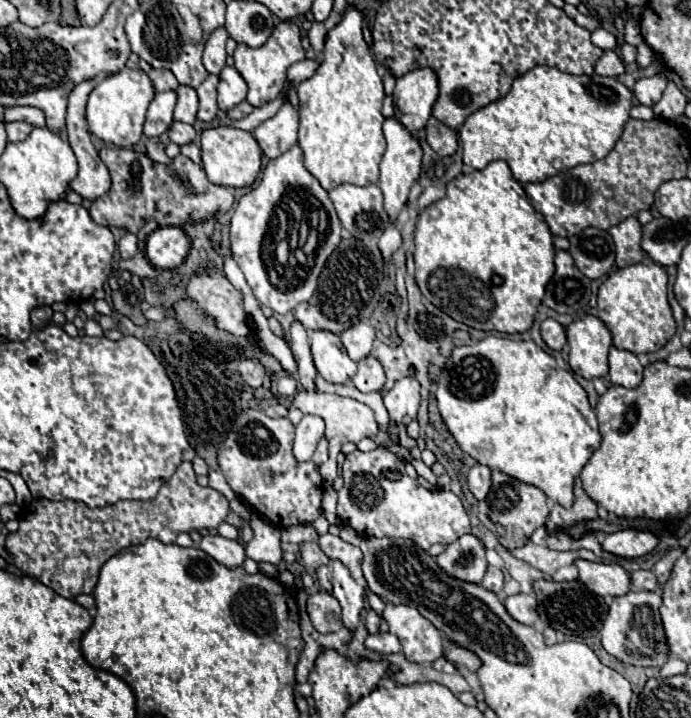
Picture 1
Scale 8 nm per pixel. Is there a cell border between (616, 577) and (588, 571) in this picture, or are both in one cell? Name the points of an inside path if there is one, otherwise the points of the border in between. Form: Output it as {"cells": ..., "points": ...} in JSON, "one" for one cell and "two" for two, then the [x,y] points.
{"cells":"one","points":[[612,574]]}

